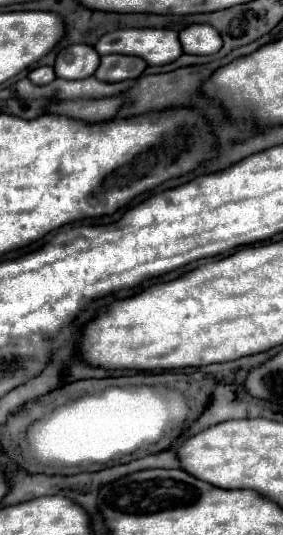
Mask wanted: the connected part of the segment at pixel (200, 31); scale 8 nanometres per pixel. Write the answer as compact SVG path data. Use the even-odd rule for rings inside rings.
M191 24L179 32L185 54L215 54L221 50L223 40L211 24Z

